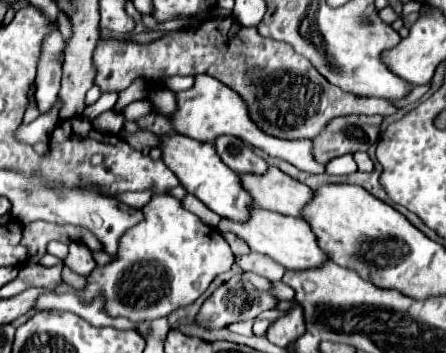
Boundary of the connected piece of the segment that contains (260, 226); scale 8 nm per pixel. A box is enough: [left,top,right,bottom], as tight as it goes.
[218,205,328,271]

